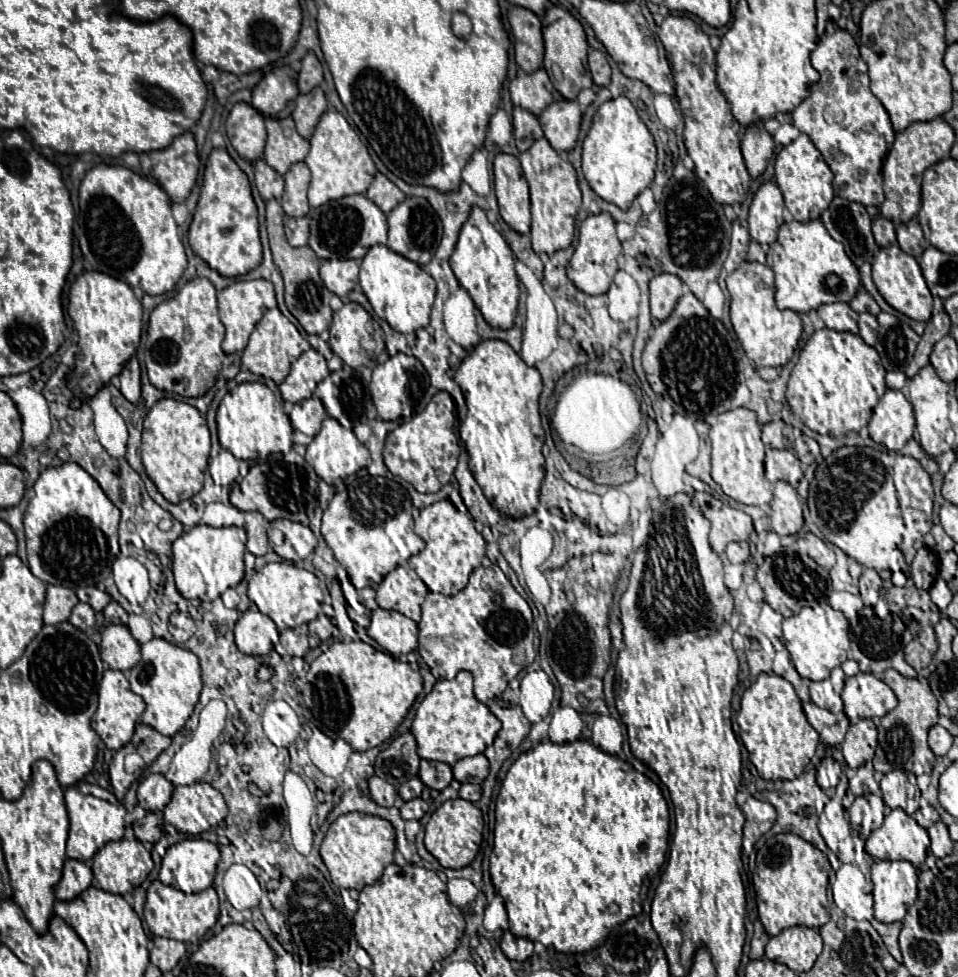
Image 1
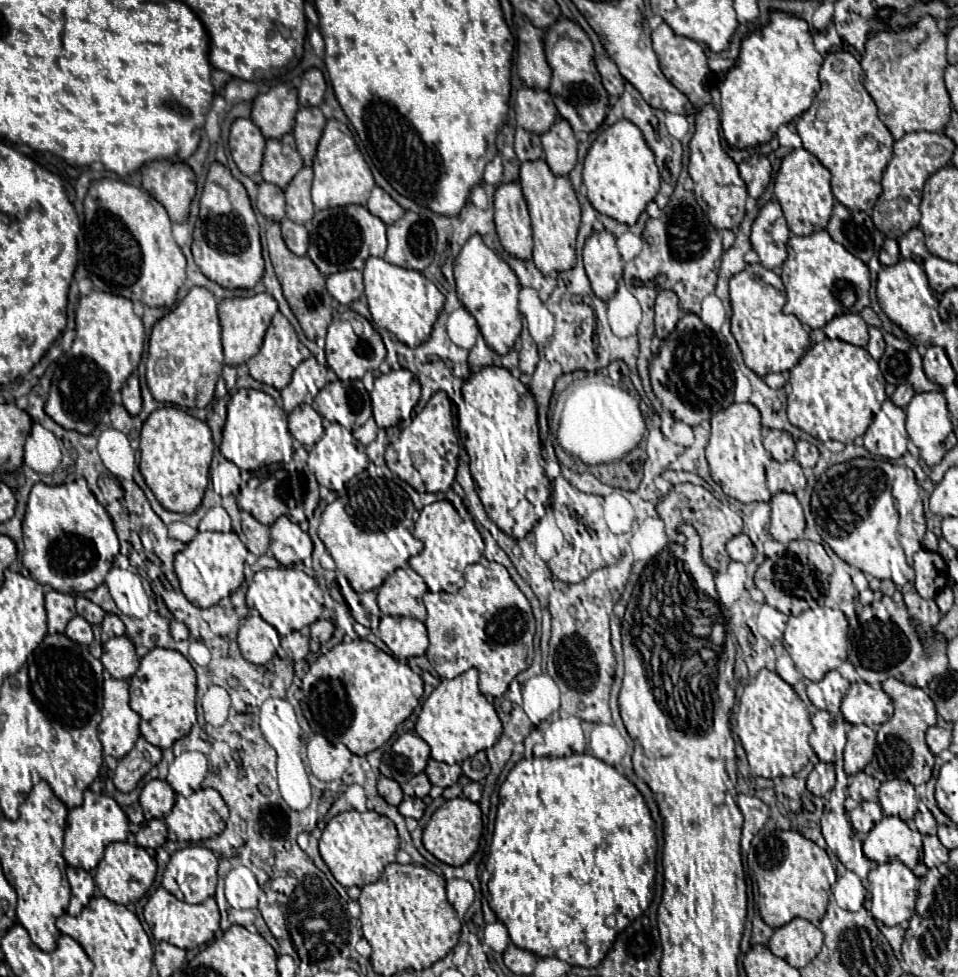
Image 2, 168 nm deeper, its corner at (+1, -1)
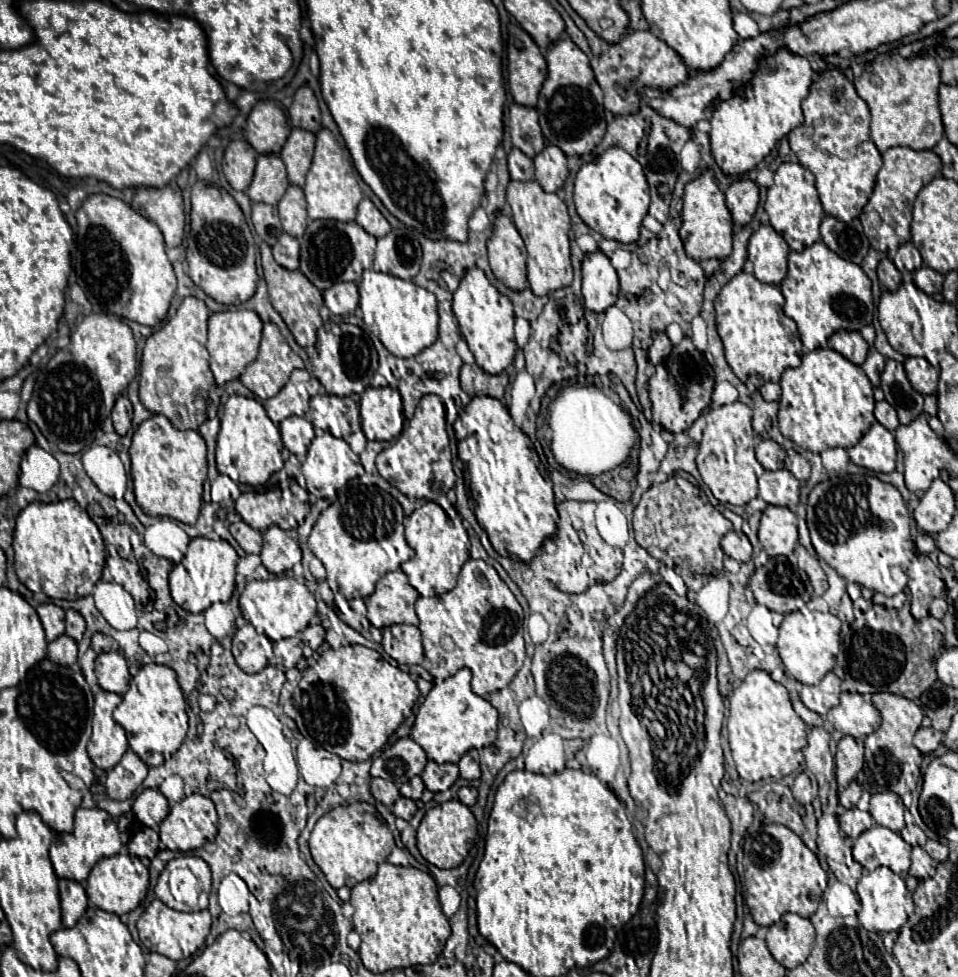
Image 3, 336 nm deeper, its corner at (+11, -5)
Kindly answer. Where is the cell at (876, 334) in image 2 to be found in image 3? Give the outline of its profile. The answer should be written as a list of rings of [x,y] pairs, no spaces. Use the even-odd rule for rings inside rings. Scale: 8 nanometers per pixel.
[[[871,347],[869,355],[867,355],[867,361],[861,365],[861,369],[865,371],[865,375],[867,375],[867,379],[871,381],[871,385],[873,385],[873,387],[879,387],[881,371],[885,369],[885,357],[879,355],[879,353]]]

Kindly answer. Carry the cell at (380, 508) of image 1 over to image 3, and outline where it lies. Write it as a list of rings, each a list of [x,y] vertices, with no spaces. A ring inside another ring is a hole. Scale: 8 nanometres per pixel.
[[[357,479],[347,483],[337,495],[337,501],[331,503],[317,519],[311,535],[309,535],[309,549],[315,553],[315,557],[325,565],[327,575],[335,573],[339,591],[347,599],[357,597],[369,597],[375,591],[375,583],[379,577],[383,577],[389,571],[395,571],[403,561],[411,559],[415,551],[407,545],[403,537],[403,509],[401,505],[383,489],[371,485],[363,485]]]

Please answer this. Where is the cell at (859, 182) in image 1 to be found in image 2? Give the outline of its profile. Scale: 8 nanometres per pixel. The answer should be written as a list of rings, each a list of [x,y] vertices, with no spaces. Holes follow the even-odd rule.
[[[849,51],[825,55],[819,71],[821,89],[813,105],[797,117],[803,147],[831,171],[831,189],[837,201],[851,211],[869,213],[881,195],[881,173],[893,155],[893,135],[877,117],[877,107],[863,87],[863,69]]]

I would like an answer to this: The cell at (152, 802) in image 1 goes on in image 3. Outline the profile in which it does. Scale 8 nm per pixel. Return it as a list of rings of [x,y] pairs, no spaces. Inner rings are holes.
[[[145,789],[143,793],[137,795],[133,803],[133,815],[137,817],[137,821],[141,821],[151,829],[157,829],[159,823],[167,817],[167,813],[169,813],[169,803],[157,789]]]

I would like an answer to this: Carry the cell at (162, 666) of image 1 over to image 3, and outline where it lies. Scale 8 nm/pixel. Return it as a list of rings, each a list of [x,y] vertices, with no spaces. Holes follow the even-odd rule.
[[[149,663],[139,669],[131,679],[129,691],[113,713],[113,719],[125,729],[129,739],[129,749],[139,755],[149,767],[161,765],[169,759],[183,743],[187,735],[187,703],[177,683],[177,675],[171,667]]]

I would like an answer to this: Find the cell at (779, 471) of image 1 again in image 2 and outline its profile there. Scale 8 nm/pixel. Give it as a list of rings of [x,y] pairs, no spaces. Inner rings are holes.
[[[771,459],[767,467],[767,487],[771,493],[777,493],[777,491],[797,493],[805,489],[805,475],[801,465],[795,459],[787,459],[785,463]]]

